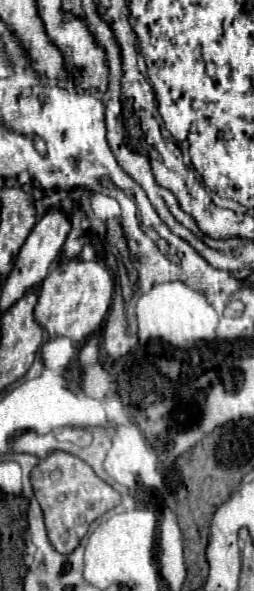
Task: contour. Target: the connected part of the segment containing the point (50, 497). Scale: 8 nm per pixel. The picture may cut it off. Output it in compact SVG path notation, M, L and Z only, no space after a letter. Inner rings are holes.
M52 452L32 470L32 488L42 506L48 538L60 554L72 552L90 524L120 502L120 494L100 480L94 470L80 458L66 452Z

